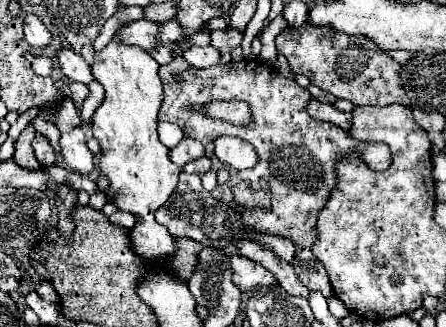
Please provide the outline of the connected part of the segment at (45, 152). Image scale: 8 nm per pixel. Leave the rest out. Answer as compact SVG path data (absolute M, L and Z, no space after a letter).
M36 134L36 138L32 140L32 148L34 148L36 158L38 158L38 162L40 162L42 166L50 166L50 164L54 164L56 154L54 154L52 146L48 144L48 140L46 140L42 134Z

